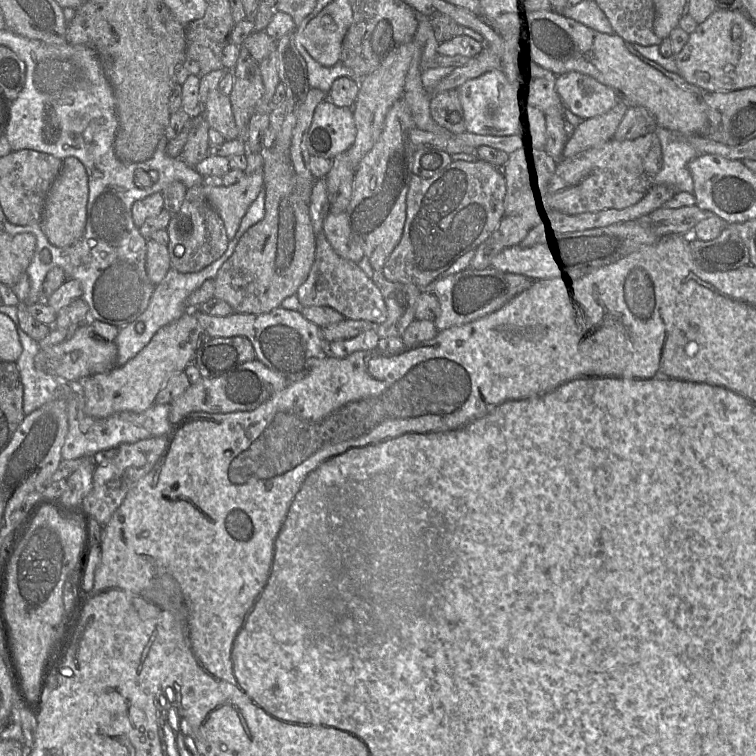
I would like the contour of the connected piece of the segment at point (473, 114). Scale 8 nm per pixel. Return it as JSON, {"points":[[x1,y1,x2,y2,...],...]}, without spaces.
{"points":[[499,69,467,80,456,90,459,95,465,132,512,137,515,125,522,121,522,115,518,97,507,88,506,79]]}

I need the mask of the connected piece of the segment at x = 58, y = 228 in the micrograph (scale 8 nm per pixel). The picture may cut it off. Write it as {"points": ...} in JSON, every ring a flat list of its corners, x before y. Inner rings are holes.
{"points":[[76,157,65,158,47,194,41,217,41,227,51,244,57,247,71,246,83,237,87,220,88,196,89,184,85,166]]}

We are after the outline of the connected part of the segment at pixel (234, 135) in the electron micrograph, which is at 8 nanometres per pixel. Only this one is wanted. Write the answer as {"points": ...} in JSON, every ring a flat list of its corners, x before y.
{"points":[[219,89,209,94,202,106,202,112,209,126,218,130,225,140,235,140,239,137,229,96]]}

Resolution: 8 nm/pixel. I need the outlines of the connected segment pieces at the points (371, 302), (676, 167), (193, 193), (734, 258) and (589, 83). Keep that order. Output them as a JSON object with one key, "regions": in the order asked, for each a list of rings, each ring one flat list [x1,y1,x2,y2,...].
{"regions":[[[325,234,315,236,316,251,307,279,300,285,297,297,302,307,329,306,347,319,366,320,381,324,387,318,387,308,378,286,354,262,337,254]],[[665,128,655,131,660,139,663,163,656,177,656,185,667,185,676,193,694,193,694,183,688,164,701,155,685,139,685,135]],[[204,185,189,188,180,210,171,214,166,228,169,234,168,254,170,265,181,273,198,272,226,251,229,239,224,223,204,195]],[[729,225,713,240,691,238,689,246,694,262,705,271,731,271,750,264,748,248]],[[580,72,559,75,556,91,567,109,583,120,607,113,621,100,614,89]]]}

